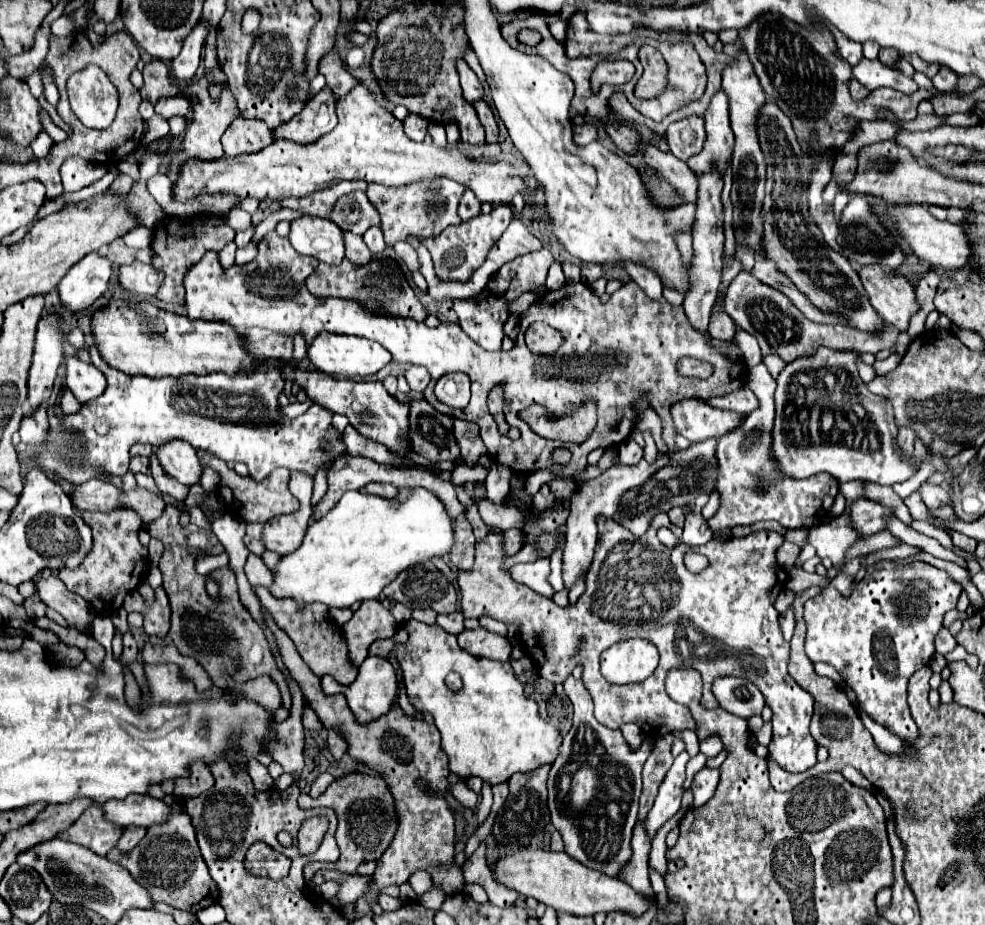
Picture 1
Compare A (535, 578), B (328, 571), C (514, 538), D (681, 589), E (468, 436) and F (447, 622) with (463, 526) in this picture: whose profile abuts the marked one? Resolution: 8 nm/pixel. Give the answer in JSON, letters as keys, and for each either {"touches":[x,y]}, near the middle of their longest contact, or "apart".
{"A":"apart","B":{"touches":[454,539]},"C":"apart","D":{"touches":[473,561]},"E":"apart","F":"apart"}

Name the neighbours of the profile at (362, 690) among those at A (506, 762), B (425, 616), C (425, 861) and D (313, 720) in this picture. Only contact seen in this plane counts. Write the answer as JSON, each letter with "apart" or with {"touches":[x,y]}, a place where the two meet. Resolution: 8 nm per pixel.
{"A":{"touches":[379,656]},"B":"apart","C":{"touches":[349,707]},"D":"apart"}

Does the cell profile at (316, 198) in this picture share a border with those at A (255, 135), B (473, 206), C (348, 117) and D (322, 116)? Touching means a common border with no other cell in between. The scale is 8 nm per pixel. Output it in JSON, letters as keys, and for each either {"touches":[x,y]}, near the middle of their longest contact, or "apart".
{"A":"apart","B":"apart","C":{"touches":[325,188]},"D":"apart"}

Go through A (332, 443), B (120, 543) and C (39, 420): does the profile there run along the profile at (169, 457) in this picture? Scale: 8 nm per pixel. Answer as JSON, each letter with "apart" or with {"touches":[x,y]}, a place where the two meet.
{"A":{"touches":[180,439]},"B":"apart","C":"apart"}

